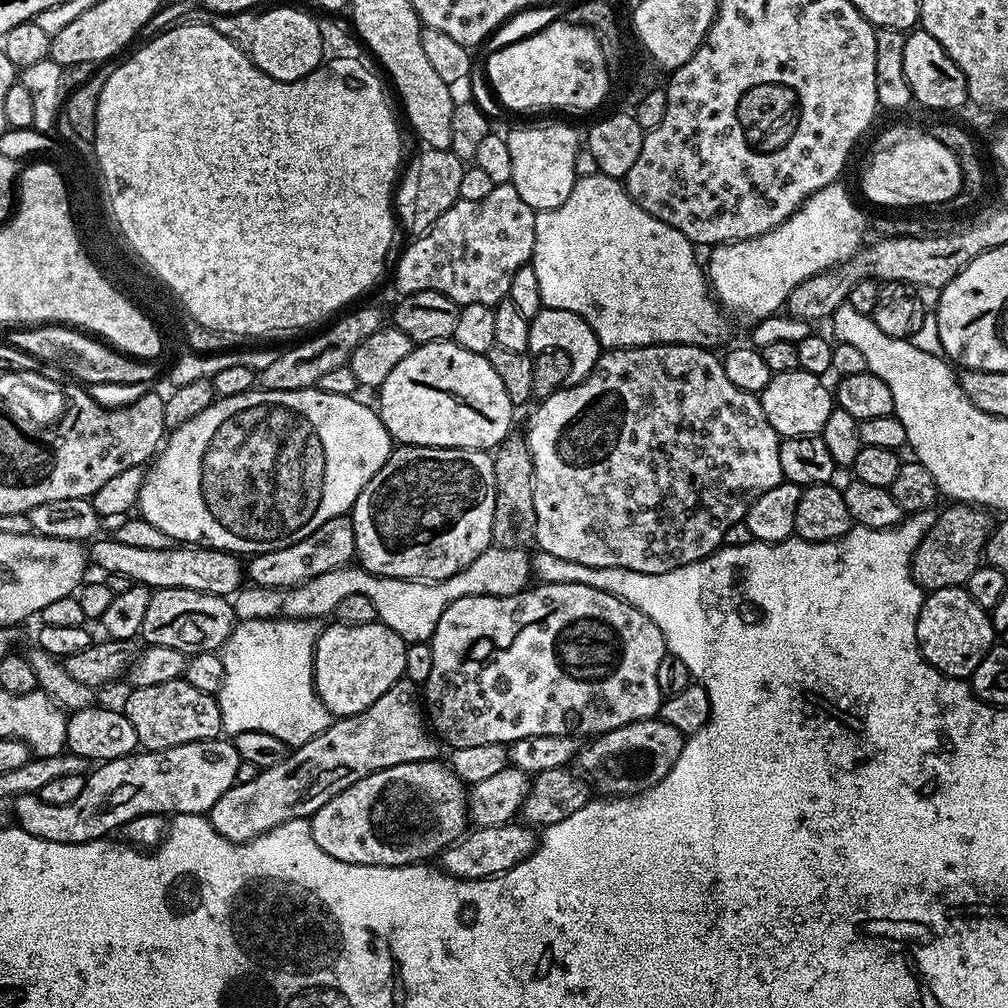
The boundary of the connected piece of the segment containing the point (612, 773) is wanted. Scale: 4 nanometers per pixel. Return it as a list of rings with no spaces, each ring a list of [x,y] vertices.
[[[659,718],[630,722],[589,739],[585,743],[588,745],[579,749],[578,772],[605,797],[639,796],[670,774],[674,762],[678,762],[678,754],[682,754],[685,739],[685,733]]]

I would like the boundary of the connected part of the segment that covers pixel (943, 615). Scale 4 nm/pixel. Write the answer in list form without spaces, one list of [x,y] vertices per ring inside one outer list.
[[[967,587],[943,588],[937,592],[929,592],[924,597],[922,610],[916,616],[916,641],[920,653],[931,668],[947,676],[968,678],[978,666],[978,662],[982,662],[982,658],[986,658],[986,654],[994,647],[992,617],[986,609],[978,606],[978,602],[974,602],[974,598],[970,598]]]

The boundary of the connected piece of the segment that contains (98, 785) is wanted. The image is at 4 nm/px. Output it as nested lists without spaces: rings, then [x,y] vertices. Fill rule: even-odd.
[[[217,738],[202,742],[186,742],[182,746],[170,746],[166,750],[146,752],[137,750],[131,756],[105,760],[99,766],[93,767],[87,773],[82,794],[74,798],[74,802],[66,802],[66,806],[50,806],[50,802],[42,802],[39,795],[15,797],[15,823],[23,830],[50,842],[66,842],[81,844],[91,840],[107,837],[115,830],[123,829],[139,816],[154,816],[157,814],[201,814],[211,813],[214,802],[226,794],[236,783],[238,766],[241,762],[235,743],[231,739]]]

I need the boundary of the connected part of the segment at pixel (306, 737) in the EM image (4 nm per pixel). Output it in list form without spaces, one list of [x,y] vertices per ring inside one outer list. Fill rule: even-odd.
[[[488,547],[470,566],[466,566],[458,574],[445,580],[399,580],[393,576],[376,576],[359,566],[345,566],[338,570],[330,570],[326,574],[318,574],[318,578],[307,580],[292,588],[270,588],[249,585],[243,587],[233,597],[233,608],[237,619],[235,630],[222,649],[224,661],[224,681],[218,693],[221,713],[226,714],[226,720],[235,726],[261,728],[266,734],[274,734],[274,738],[282,738],[289,746],[299,746],[310,742],[322,730],[332,725],[333,715],[320,700],[316,693],[316,639],[320,637],[321,621],[316,620],[256,620],[258,618],[318,618],[331,615],[349,594],[366,594],[370,602],[374,602],[376,619],[387,628],[405,630],[406,636],[412,642],[431,641],[434,630],[438,626],[438,618],[458,598],[467,596],[509,596],[518,594],[529,587],[528,555],[522,548]]]

